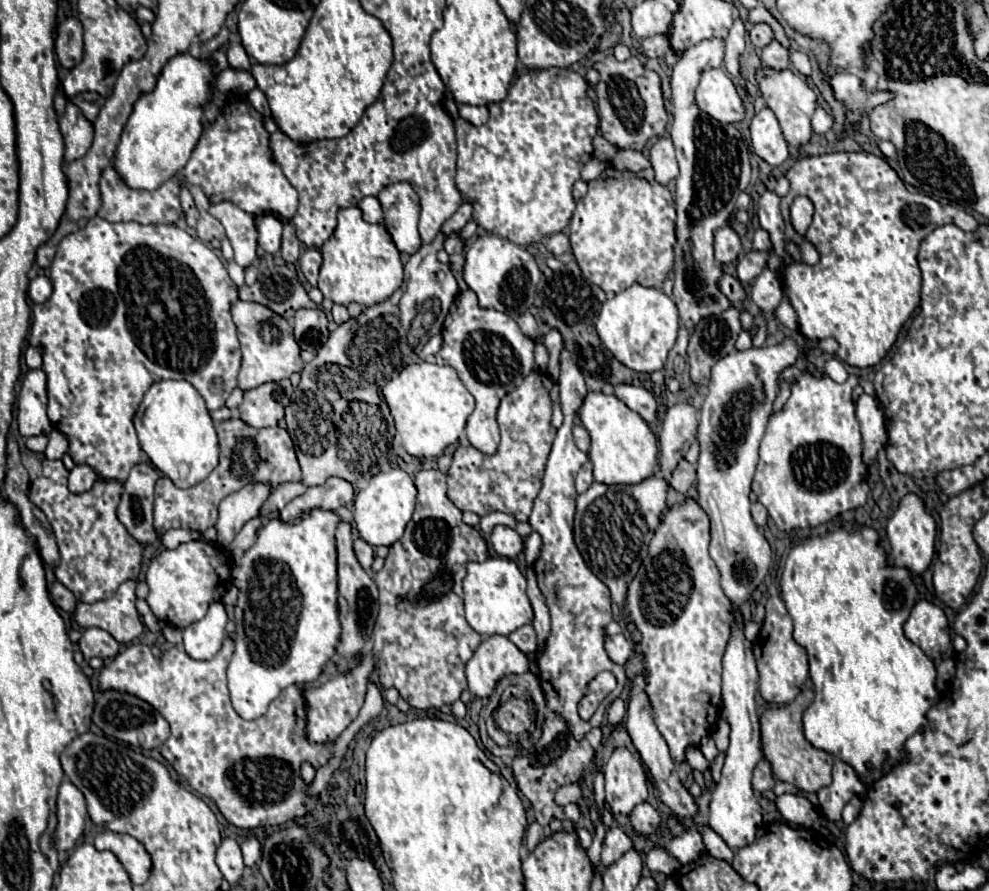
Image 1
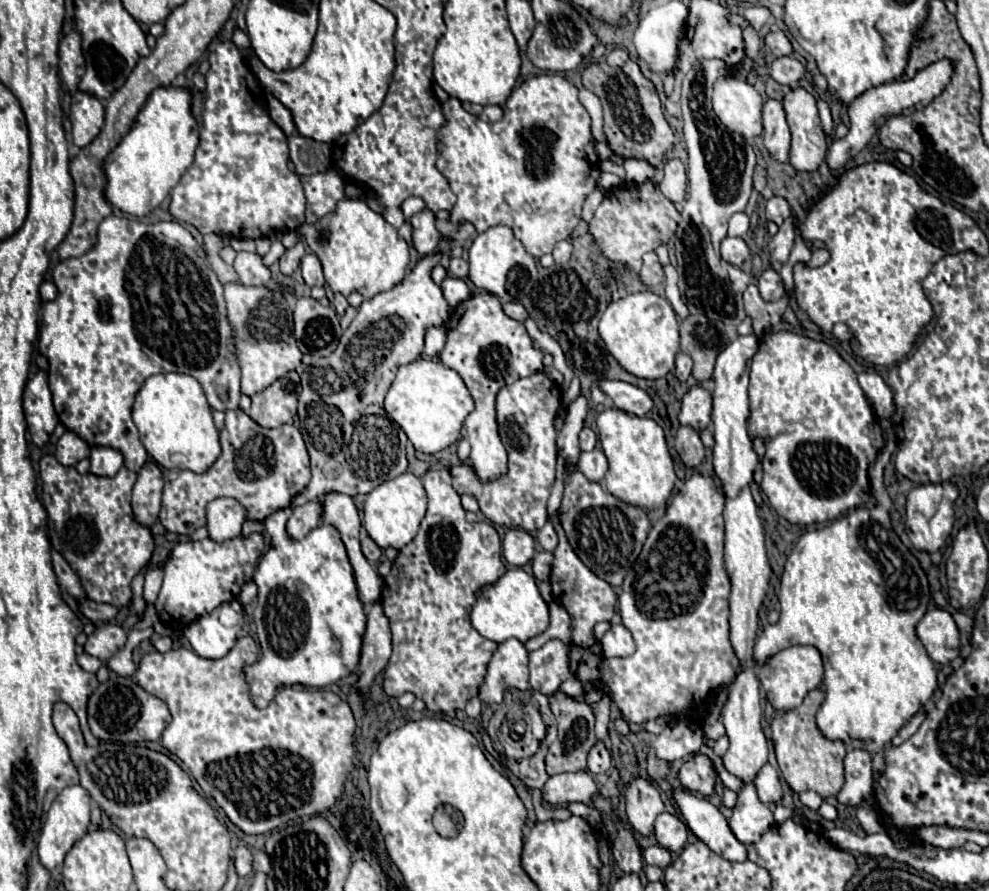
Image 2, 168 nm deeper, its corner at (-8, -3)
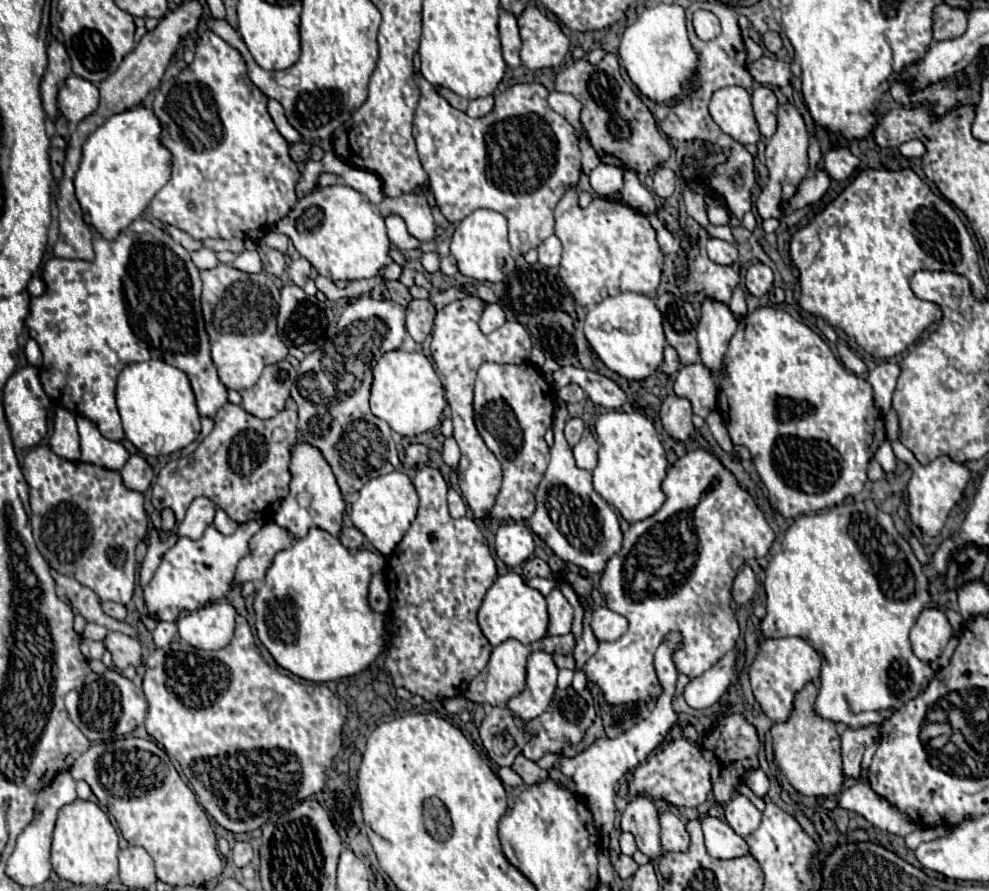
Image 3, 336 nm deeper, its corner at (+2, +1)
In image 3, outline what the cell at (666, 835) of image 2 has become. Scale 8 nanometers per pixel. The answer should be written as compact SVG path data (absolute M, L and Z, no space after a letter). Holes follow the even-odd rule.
M672 812L660 814L660 826L662 826L662 848L666 852L686 852L688 850L690 834L678 816L674 816Z

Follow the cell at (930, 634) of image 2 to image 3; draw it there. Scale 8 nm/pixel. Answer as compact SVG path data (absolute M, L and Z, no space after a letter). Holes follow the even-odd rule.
M924 610L910 632L912 652L924 662L934 662L950 638L952 626L946 616L940 610Z

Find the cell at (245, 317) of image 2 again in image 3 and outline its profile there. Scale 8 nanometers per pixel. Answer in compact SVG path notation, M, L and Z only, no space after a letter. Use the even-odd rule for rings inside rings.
M228 264L200 270L202 278L202 316L210 338L212 362L226 388L242 392L258 382L264 366L276 364L288 356L276 332L276 294L274 282L264 274L248 274Z

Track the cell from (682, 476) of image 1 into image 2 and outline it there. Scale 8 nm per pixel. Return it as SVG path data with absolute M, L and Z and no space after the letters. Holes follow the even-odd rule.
M680 426L676 434L676 452L680 454L680 460L686 468L696 468L704 460L704 446L700 442L700 436L696 430Z

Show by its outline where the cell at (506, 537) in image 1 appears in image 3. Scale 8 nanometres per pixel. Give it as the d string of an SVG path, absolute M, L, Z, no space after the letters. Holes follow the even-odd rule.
M504 524L496 532L496 552L508 566L520 566L534 554L532 532L524 524Z

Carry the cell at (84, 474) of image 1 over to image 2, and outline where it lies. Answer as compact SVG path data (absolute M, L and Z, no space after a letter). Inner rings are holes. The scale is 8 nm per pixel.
M92 448L90 454L90 474L112 478L124 464L124 458L118 450L112 448Z

